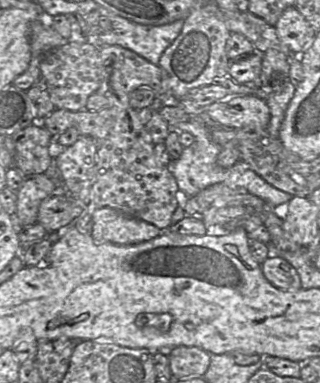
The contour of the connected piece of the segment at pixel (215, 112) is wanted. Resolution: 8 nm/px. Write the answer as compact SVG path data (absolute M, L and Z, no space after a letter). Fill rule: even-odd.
M234 96L211 104L206 114L220 124L247 132L265 131L270 121L269 107L262 97Z

